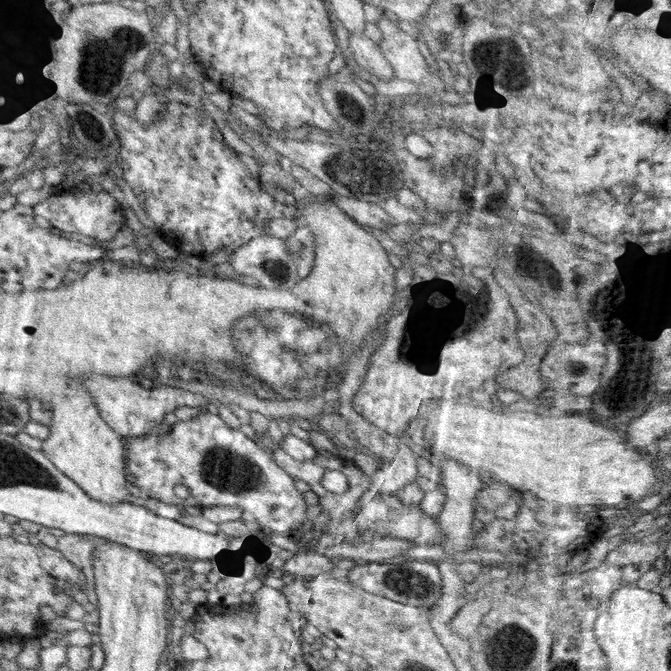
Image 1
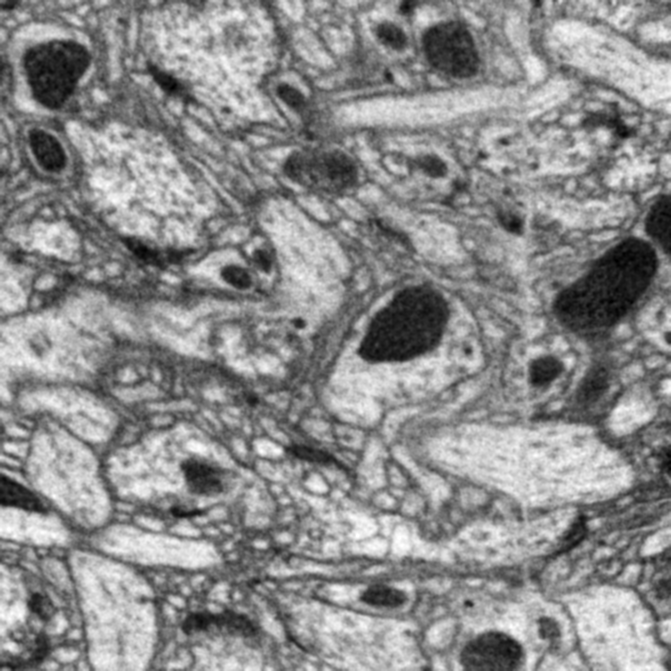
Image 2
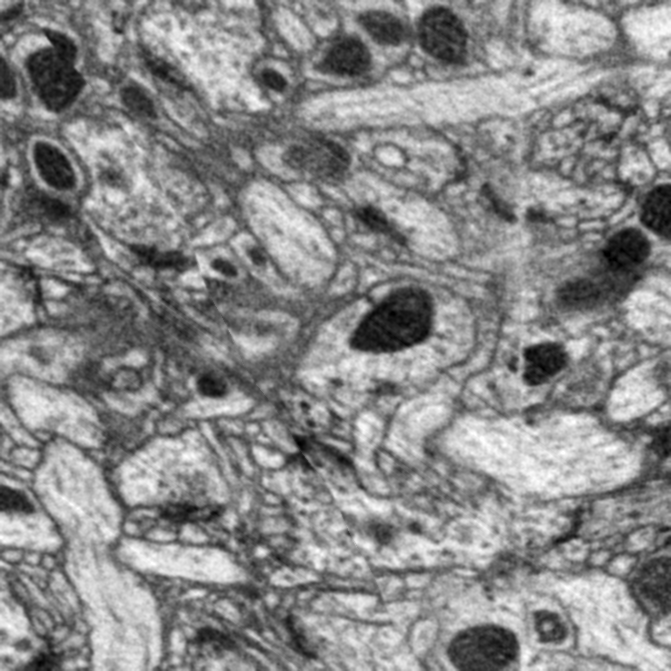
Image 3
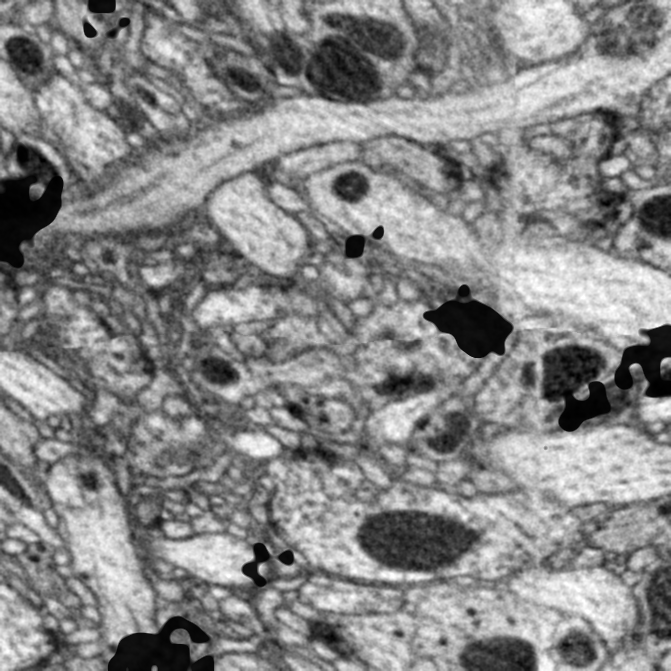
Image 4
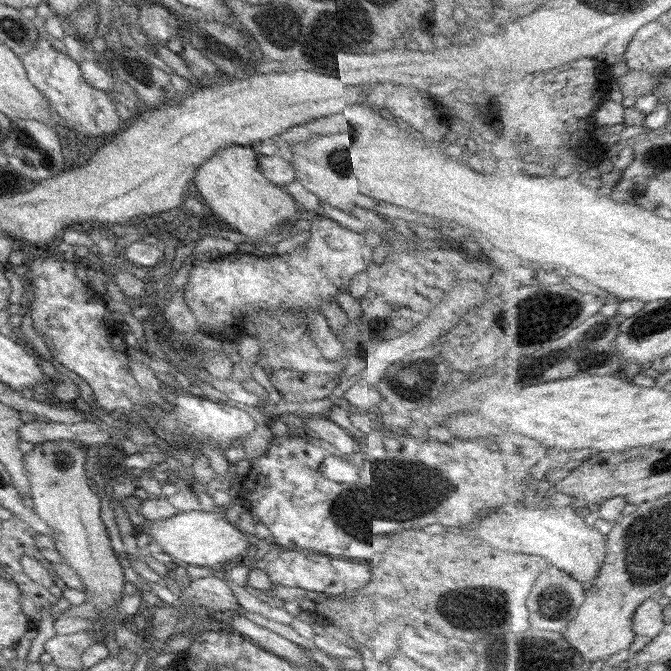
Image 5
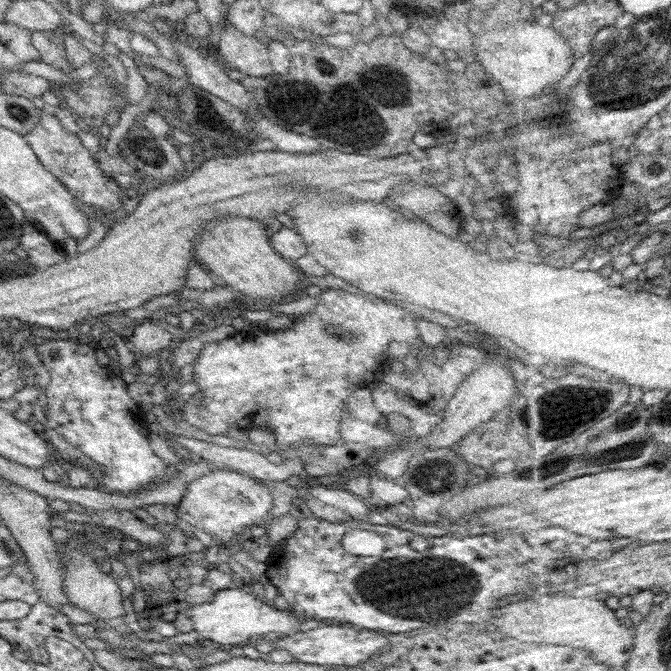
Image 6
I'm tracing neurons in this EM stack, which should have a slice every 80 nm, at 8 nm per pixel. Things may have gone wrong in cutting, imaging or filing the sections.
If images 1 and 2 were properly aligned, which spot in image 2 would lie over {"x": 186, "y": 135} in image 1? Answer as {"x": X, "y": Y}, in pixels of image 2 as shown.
{"x": 143, "y": 146}

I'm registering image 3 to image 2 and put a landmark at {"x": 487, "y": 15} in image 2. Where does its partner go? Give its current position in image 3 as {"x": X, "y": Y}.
{"x": 481, "y": 6}

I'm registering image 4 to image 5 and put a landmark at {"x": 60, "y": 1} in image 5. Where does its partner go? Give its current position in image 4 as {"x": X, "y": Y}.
{"x": 66, "y": 24}

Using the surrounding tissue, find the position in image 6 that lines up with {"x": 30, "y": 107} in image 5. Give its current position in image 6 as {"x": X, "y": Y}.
{"x": 44, "y": 192}

